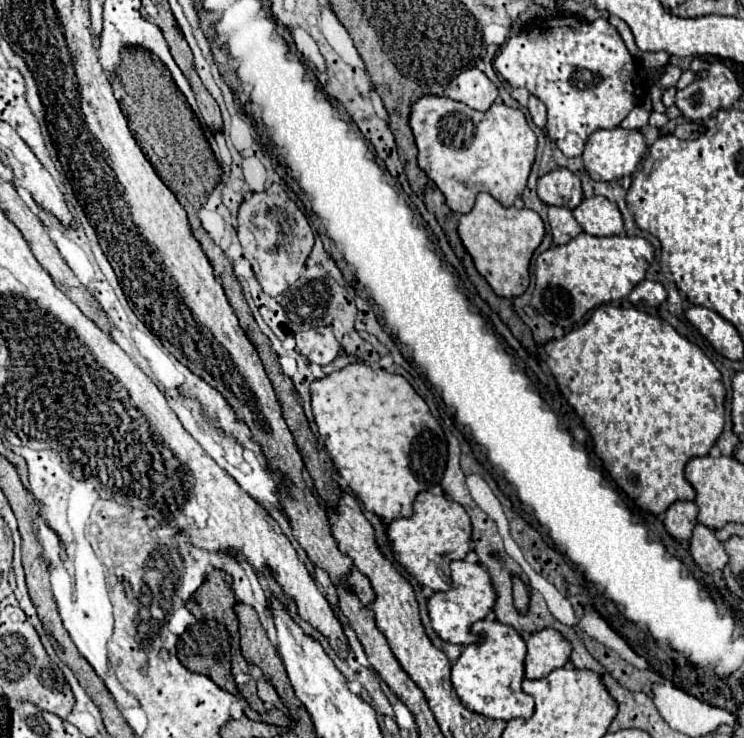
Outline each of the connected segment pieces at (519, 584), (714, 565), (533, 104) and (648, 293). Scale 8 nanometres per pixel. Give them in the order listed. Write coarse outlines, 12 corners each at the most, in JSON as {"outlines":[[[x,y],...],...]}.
{"outlines":[[[512,576],[514,606],[526,614],[530,604],[528,586]],[[696,524],[690,556],[706,574],[728,562],[722,542]],[[536,96],[528,98],[532,122],[546,126],[546,106]],[[644,280],[628,300],[658,306],[666,300],[666,290],[658,282]]]}

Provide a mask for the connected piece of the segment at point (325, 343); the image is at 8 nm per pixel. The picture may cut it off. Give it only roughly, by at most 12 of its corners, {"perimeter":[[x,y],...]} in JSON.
{"perimeter":[[330,327],[294,336],[296,350],[312,364],[326,366],[338,356]]}

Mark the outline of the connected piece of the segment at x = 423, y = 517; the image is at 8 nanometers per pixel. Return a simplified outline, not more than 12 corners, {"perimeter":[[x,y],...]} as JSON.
{"perimeter":[[420,492],[386,536],[418,584],[448,590],[470,550],[470,518]]}

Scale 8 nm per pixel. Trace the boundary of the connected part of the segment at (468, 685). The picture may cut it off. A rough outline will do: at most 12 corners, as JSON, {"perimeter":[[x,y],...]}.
{"perimeter":[[496,620],[452,666],[460,702],[482,716],[530,718],[526,644]]}

